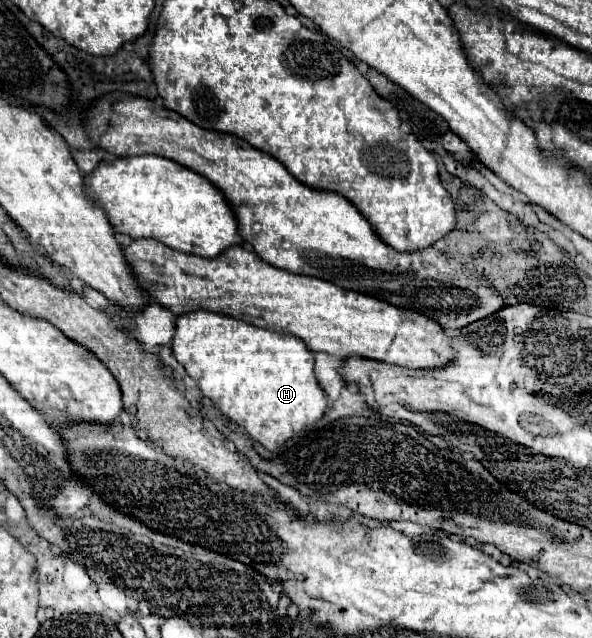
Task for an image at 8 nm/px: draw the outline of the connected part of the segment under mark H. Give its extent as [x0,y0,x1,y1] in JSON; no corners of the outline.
[172,310,326,452]

